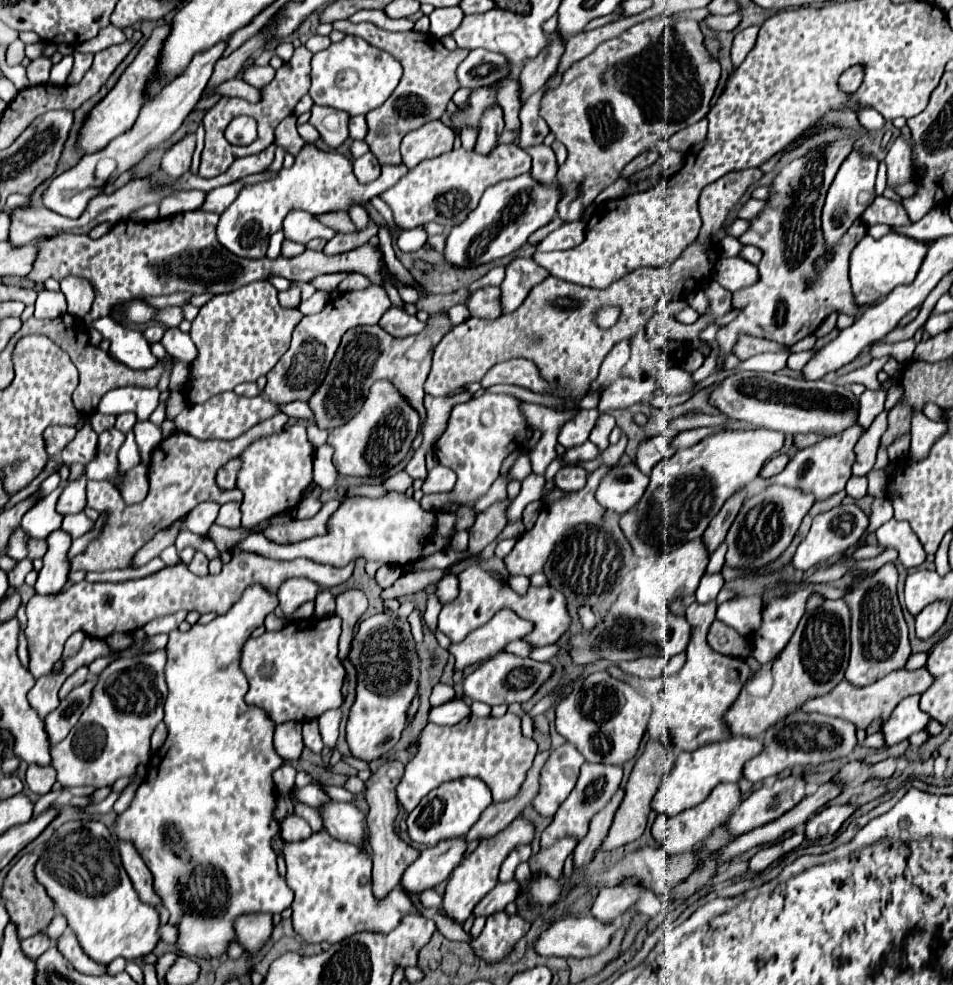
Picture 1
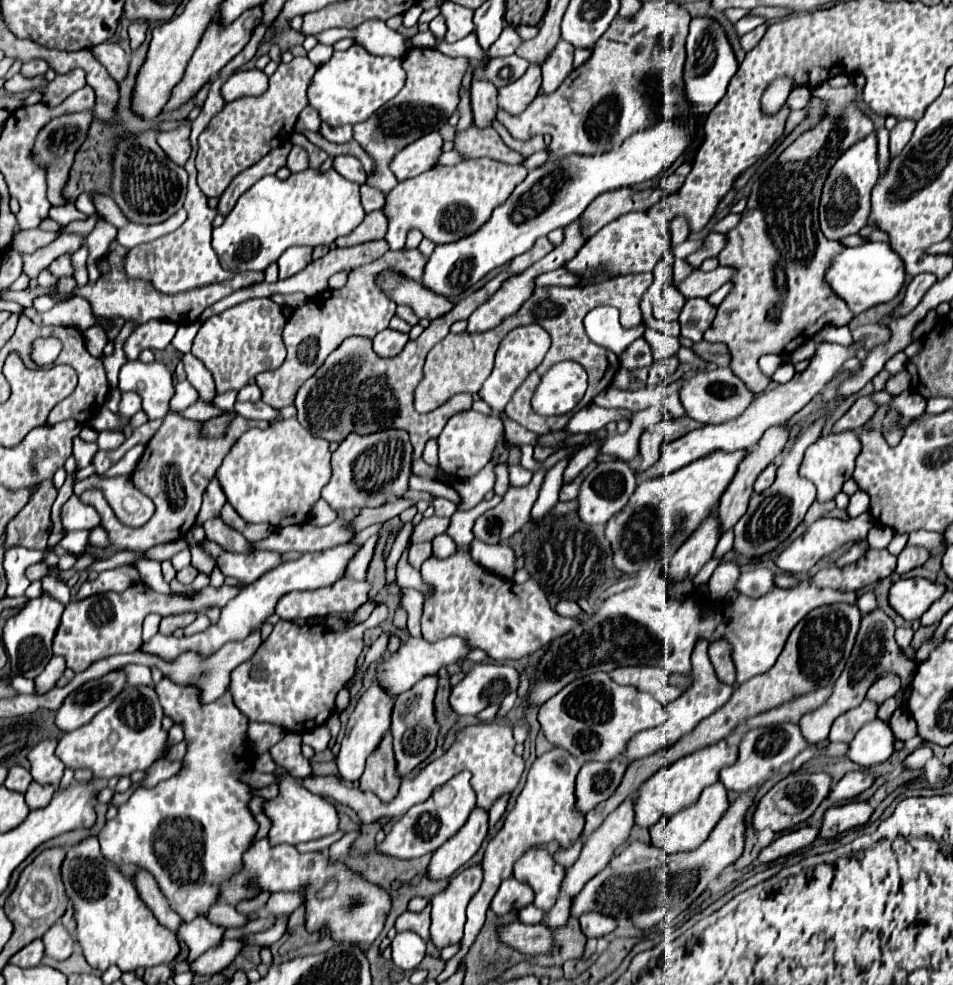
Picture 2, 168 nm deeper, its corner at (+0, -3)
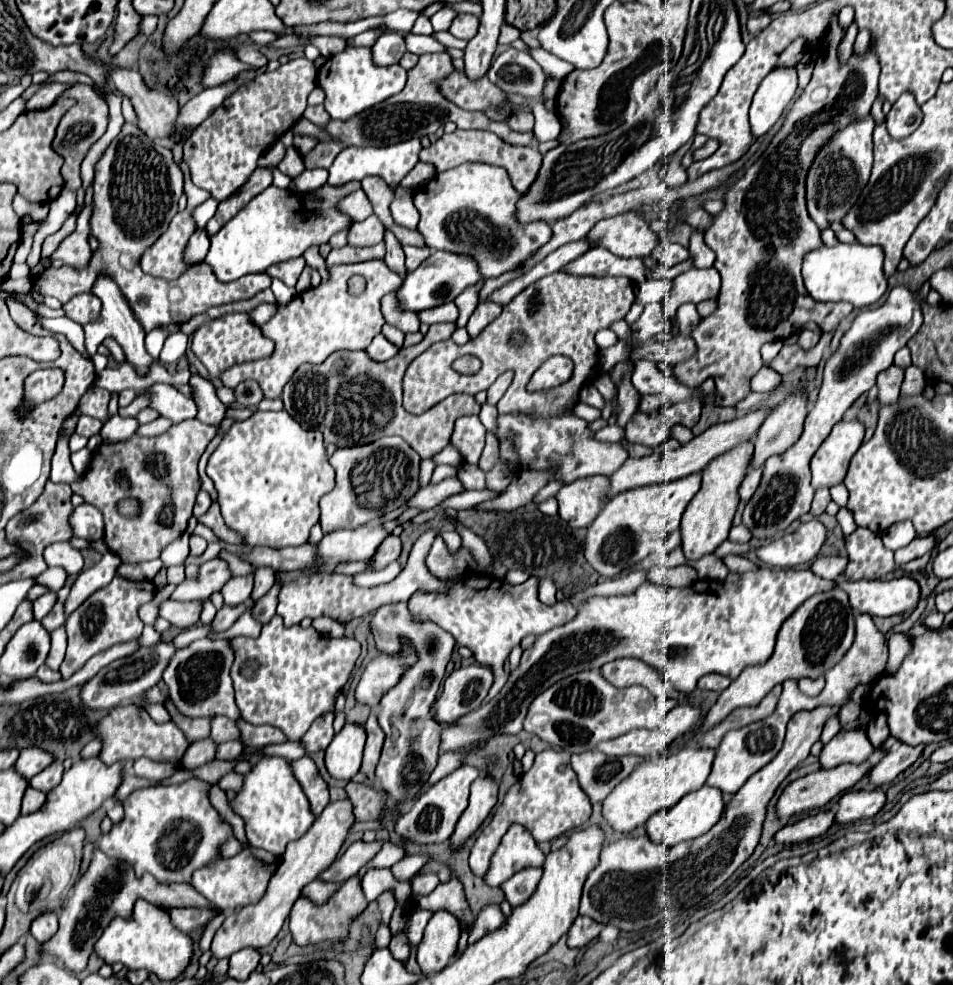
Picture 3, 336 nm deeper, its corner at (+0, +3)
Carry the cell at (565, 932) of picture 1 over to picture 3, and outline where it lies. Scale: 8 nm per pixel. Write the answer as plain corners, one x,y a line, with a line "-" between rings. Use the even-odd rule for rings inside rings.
485,906
479,912
479,916
475,918
473,930
469,932
469,944
477,942
479,938
483,938
483,934
487,934
491,930
497,930
499,926
503,926
503,922
505,922
505,916
501,914
499,906

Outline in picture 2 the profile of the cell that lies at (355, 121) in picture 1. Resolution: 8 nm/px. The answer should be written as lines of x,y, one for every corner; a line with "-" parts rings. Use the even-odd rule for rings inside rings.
321,124
319,128
319,134
329,140
329,142
335,142
335,144
345,144
347,140
351,140
351,130
353,126
329,126
329,124

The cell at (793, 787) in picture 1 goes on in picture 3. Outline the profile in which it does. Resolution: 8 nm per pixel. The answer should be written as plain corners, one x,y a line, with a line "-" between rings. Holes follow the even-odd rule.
861,762
861,764
841,764
841,766
829,768
829,770
821,768
821,770
813,772
813,774
807,774
807,776
803,776
803,778
799,778
799,780
793,780
791,784
785,786
783,794
779,796
779,800
777,800
777,804
775,804
775,814
777,814
779,818
785,818
785,816
797,816
797,814
801,814
801,812
821,808
821,806
825,806
831,798
835,798
835,796
847,792
851,786
855,786
855,784
867,774
869,768
871,768
869,762

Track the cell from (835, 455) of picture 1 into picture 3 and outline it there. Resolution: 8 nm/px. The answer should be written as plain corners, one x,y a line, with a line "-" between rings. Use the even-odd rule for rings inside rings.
841,420
833,426
827,440
823,440
817,454
813,454
811,458
813,488
821,488
821,486
831,488
843,482
849,460
863,442
863,434
865,434
865,428
857,420
851,420
851,422

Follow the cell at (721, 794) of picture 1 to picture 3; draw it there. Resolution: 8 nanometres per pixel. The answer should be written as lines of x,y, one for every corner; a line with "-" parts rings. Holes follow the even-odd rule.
705,784
697,792
683,796
673,808
659,810
657,814
653,814
647,820
645,828
653,842
661,842
665,846
675,846
683,840
693,840
693,838
709,832
715,826
715,822
721,818
721,812
723,812
723,792

